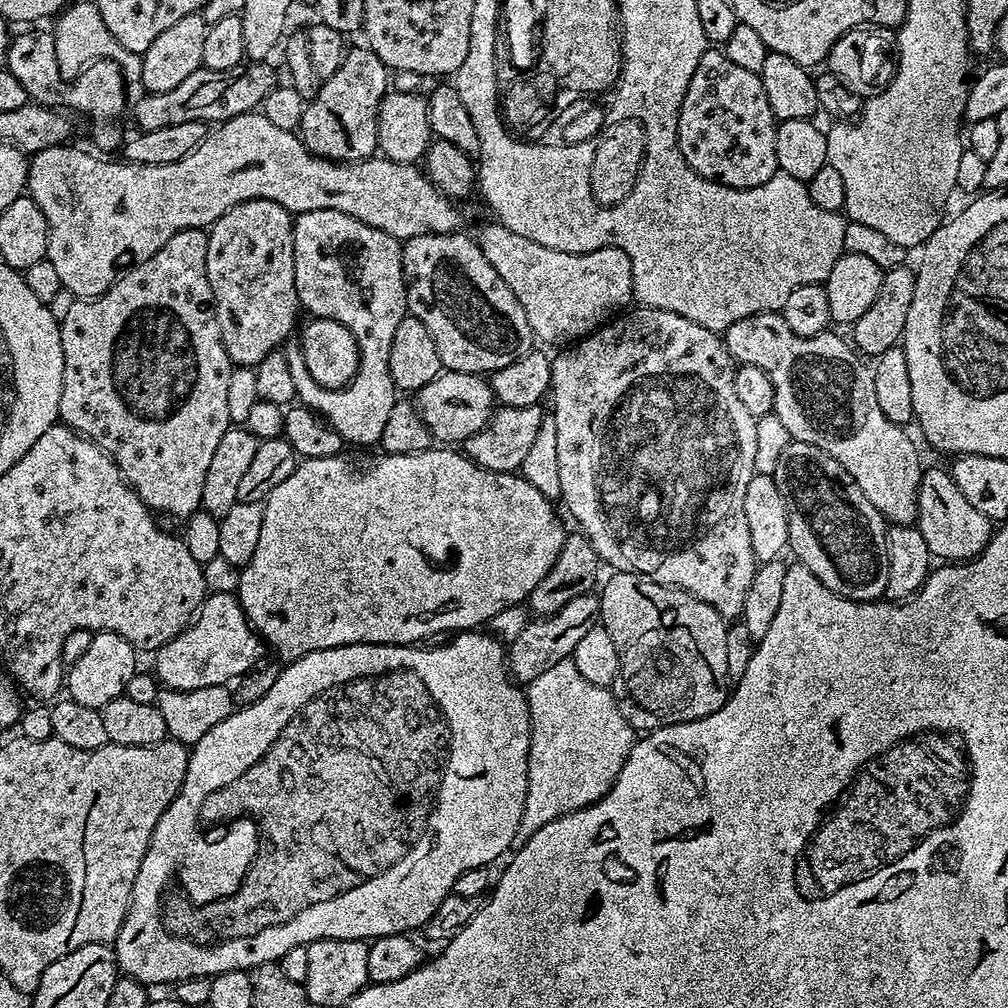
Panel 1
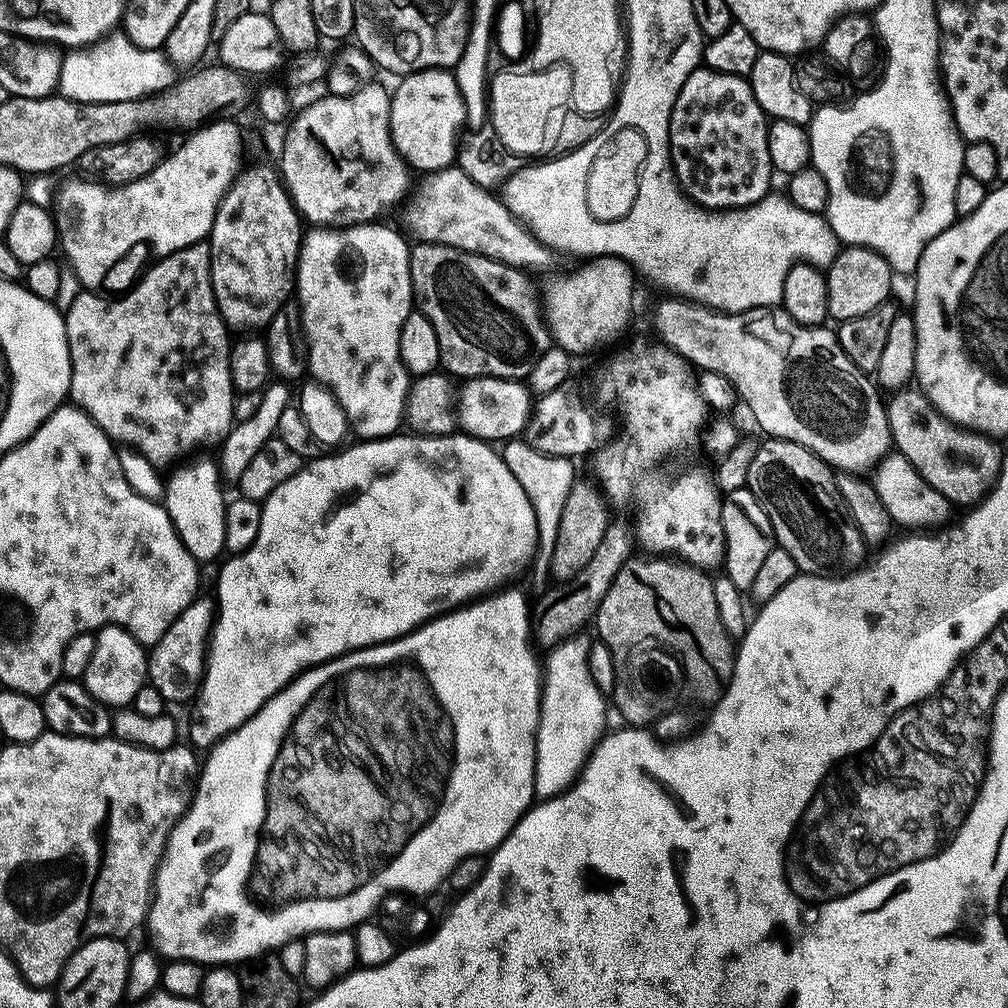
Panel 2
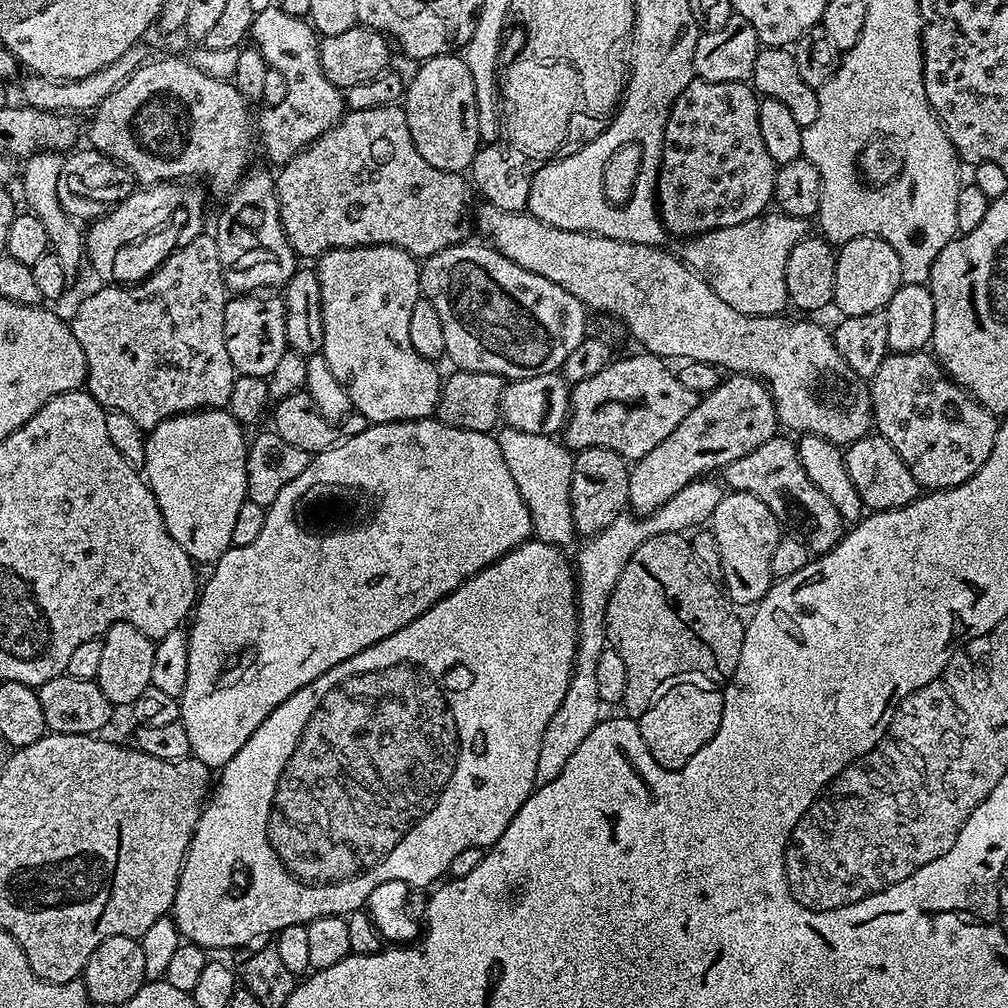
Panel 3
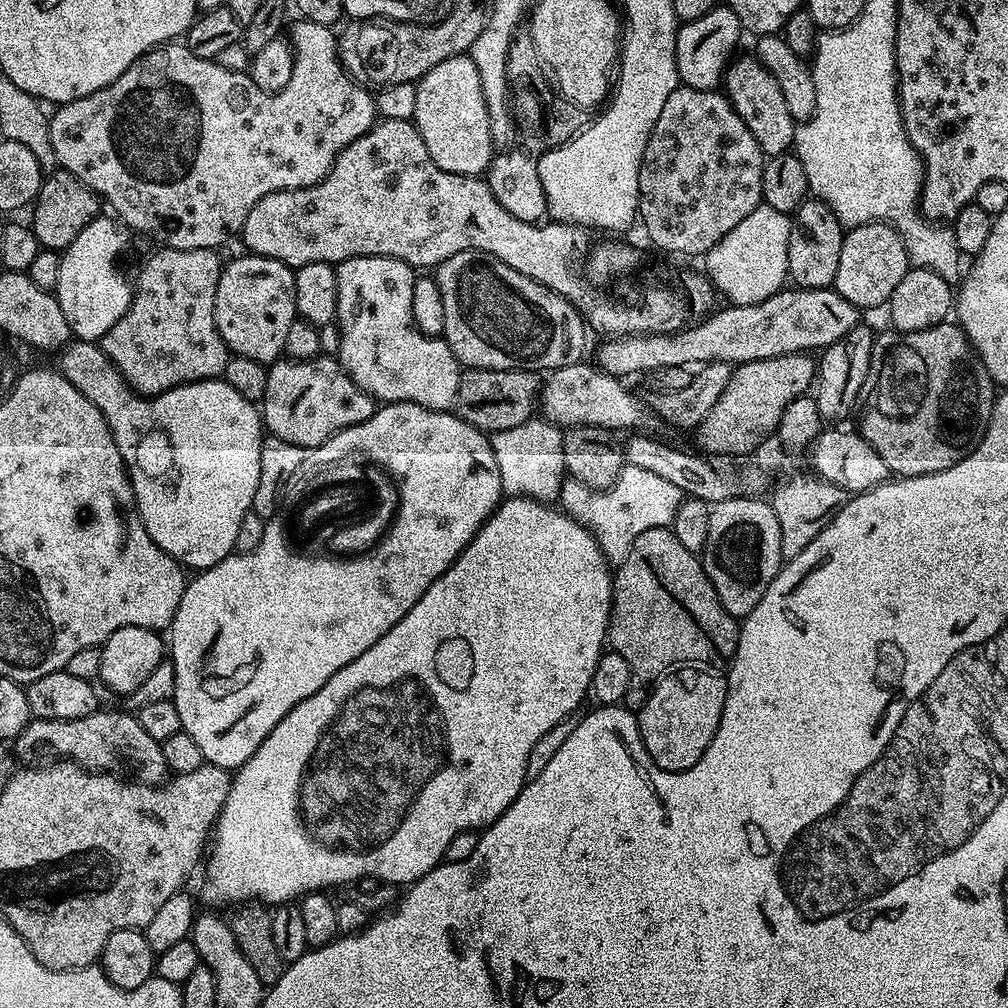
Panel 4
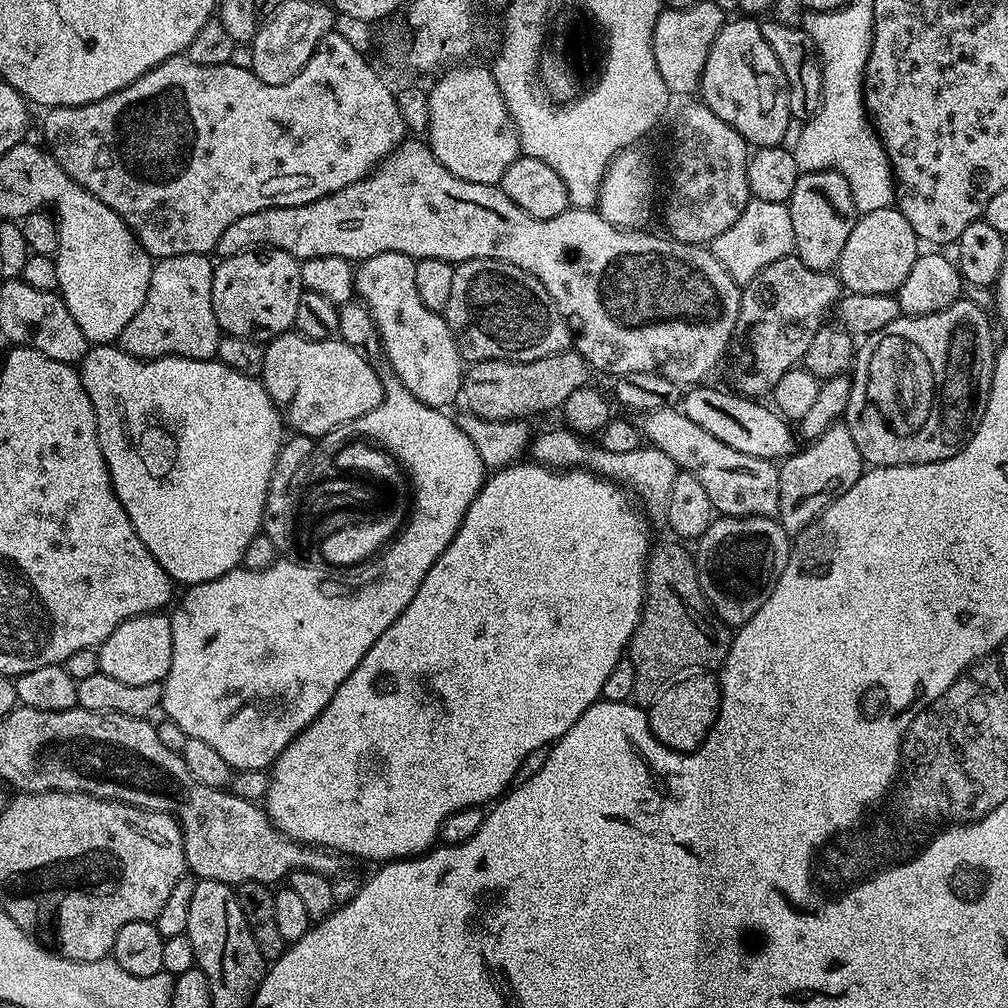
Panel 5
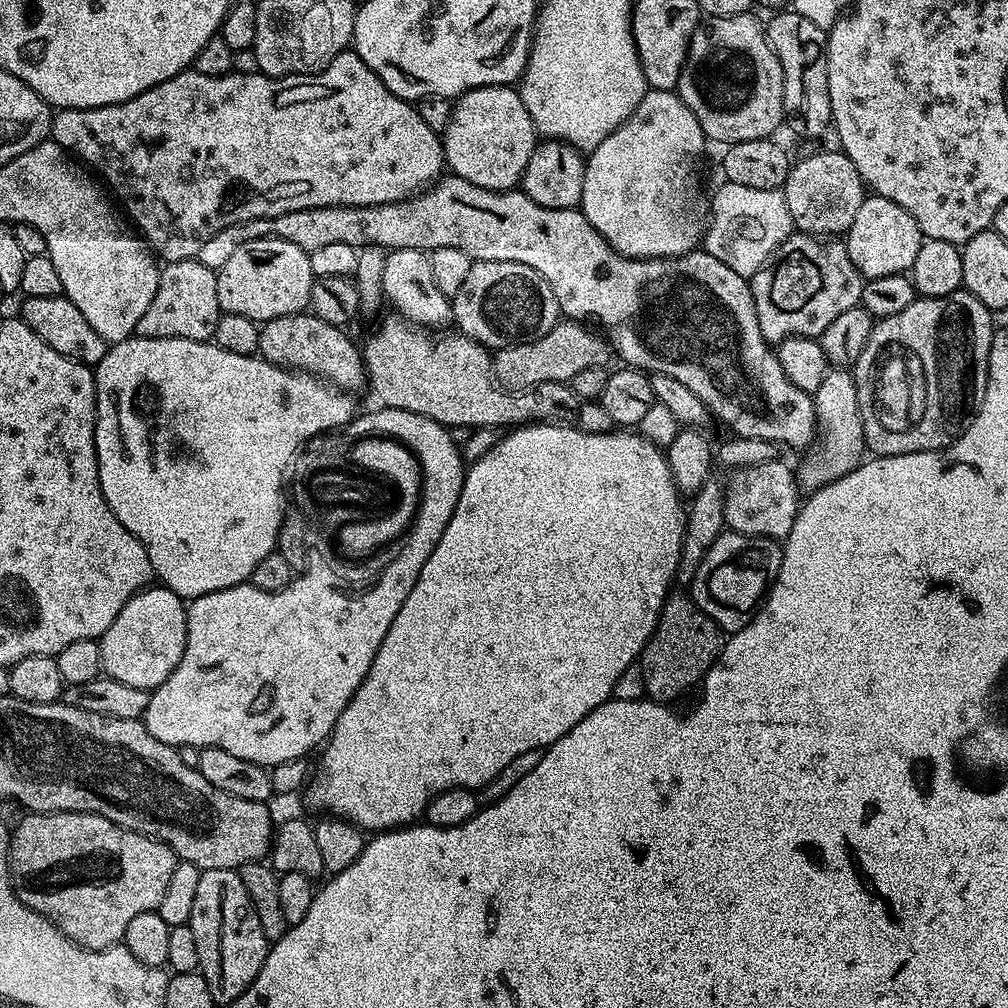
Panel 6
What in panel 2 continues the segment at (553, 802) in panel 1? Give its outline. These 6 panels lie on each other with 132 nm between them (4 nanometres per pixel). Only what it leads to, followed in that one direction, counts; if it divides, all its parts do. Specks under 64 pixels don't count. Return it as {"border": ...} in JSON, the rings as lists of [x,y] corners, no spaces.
{"border":[[[577,634],[561,641],[554,648],[547,653],[548,664],[546,660],[546,667],[542,672],[542,687],[540,690],[540,725],[536,731],[536,796],[540,798],[551,798],[559,796],[560,793],[565,792],[568,788],[576,783],[576,777],[579,776],[584,764],[587,763],[588,757],[591,756],[597,744],[600,743],[602,737],[605,735],[606,727],[604,723],[608,720],[608,712],[604,709],[604,700],[606,704],[605,693],[601,692],[600,687],[594,682],[594,678],[590,678],[590,670],[588,669],[588,650],[590,647],[590,640],[584,637],[584,634]]]}

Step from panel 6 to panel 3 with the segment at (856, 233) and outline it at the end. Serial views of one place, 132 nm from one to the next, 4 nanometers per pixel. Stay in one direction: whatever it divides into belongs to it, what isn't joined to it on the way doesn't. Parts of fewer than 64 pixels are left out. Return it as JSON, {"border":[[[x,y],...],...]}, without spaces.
{"border":[[[859,236],[853,240],[847,240],[839,245],[836,252],[836,269],[834,270],[834,308],[840,311],[841,317],[861,316],[887,308],[890,298],[900,289],[902,283],[900,275],[902,266],[898,254],[894,254],[892,247],[884,240],[876,236]]]}

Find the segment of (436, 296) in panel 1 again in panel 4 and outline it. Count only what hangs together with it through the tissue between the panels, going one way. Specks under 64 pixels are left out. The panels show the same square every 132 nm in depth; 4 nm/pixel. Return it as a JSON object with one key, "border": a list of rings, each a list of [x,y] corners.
{"border":[[[485,255],[484,260],[484,296],[480,293],[480,280],[476,276],[443,277],[440,289],[445,301],[460,300],[460,308],[472,316],[456,316],[449,314],[446,318],[443,339],[447,340],[450,350],[456,355],[456,361],[465,369],[485,368],[486,370],[514,370],[521,368],[523,372],[547,374],[556,368],[581,363],[584,356],[584,317],[566,298],[562,298],[554,290],[526,278],[526,274],[518,274],[506,262],[496,256]]]}

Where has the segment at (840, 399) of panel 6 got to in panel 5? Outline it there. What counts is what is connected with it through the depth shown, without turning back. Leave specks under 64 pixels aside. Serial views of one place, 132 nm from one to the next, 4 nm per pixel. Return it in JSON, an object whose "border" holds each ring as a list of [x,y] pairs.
{"border":[[[837,422],[830,425],[825,433],[814,441],[805,443],[803,447],[792,453],[779,465],[780,477],[778,478],[778,519],[780,525],[789,534],[798,534],[806,526],[810,526],[822,513],[824,509],[844,492],[858,478],[864,475],[866,465],[858,446],[854,446],[854,438],[850,438],[850,430],[847,424]]]}

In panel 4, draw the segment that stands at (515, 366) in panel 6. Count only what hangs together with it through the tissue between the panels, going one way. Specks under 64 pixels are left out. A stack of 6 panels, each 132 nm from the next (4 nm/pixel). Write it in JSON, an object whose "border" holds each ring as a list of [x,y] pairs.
{"border":[[[470,368],[460,373],[454,412],[467,424],[485,434],[509,430],[510,427],[526,423],[534,416],[538,408],[541,387],[542,380],[537,373],[523,372],[521,368],[514,370]]]}

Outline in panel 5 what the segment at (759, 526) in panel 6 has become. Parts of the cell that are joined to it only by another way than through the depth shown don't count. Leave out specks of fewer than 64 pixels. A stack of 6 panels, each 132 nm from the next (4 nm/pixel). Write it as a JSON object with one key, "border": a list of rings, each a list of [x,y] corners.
{"border":[[[679,407],[658,408],[643,413],[638,427],[643,439],[653,448],[660,448],[676,463],[681,472],[694,474],[706,489],[713,509],[720,516],[771,516],[778,513],[778,478],[780,469],[771,460],[741,454],[726,442],[718,442],[714,434],[706,434],[702,426],[690,422]]]}

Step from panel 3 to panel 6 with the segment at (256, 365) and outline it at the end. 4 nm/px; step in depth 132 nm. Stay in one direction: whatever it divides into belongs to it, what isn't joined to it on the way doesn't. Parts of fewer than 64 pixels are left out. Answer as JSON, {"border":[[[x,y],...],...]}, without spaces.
{"border":[[[261,238],[245,240],[216,273],[221,313],[242,314],[257,322],[299,316],[310,305],[313,282],[310,258],[294,242]]]}

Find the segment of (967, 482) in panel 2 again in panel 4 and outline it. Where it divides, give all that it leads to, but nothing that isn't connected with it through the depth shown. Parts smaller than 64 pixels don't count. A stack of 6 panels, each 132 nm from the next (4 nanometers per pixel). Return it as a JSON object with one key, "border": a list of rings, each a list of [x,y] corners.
{"border":[[[945,322],[935,324],[926,330],[918,332],[887,331],[882,333],[881,336],[879,333],[873,339],[866,382],[860,387],[860,395],[858,397],[858,416],[860,412],[858,431],[860,437],[878,452],[878,458],[882,458],[882,462],[886,462],[889,473],[895,474],[897,477],[921,476],[922,474],[934,474],[938,470],[946,470],[950,466],[962,462],[962,458],[969,456],[980,445],[980,441],[984,438],[984,432],[988,428],[988,419],[992,417],[992,405],[996,402],[997,389],[992,383],[986,366],[976,355],[976,349],[973,348],[964,331],[960,329],[959,323]]]}

